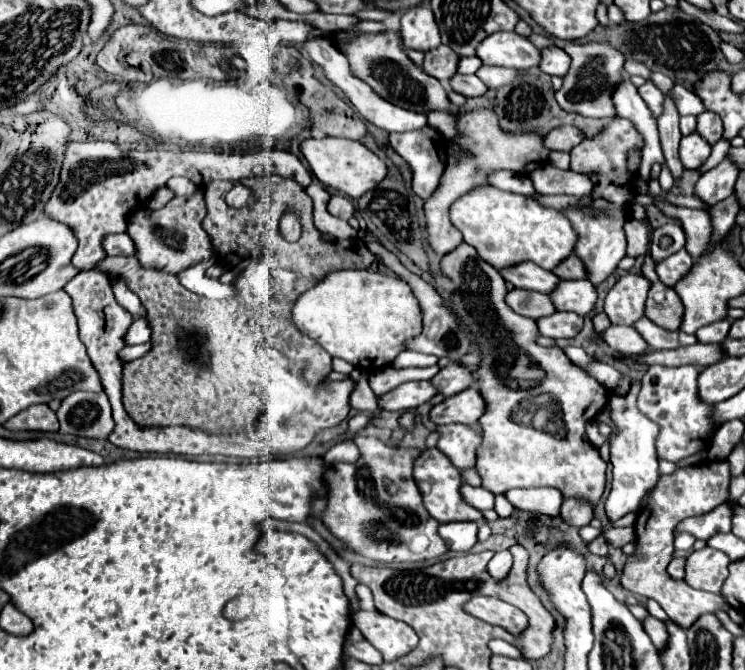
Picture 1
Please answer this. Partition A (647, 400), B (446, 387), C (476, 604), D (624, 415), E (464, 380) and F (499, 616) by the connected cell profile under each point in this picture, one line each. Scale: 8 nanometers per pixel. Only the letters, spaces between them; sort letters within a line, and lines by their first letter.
A
B E
C F
D

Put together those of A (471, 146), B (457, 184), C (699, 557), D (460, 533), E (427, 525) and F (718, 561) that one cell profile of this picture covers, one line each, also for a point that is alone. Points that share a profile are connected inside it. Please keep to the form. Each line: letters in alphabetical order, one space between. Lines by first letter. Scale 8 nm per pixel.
A B
C F
D
E

